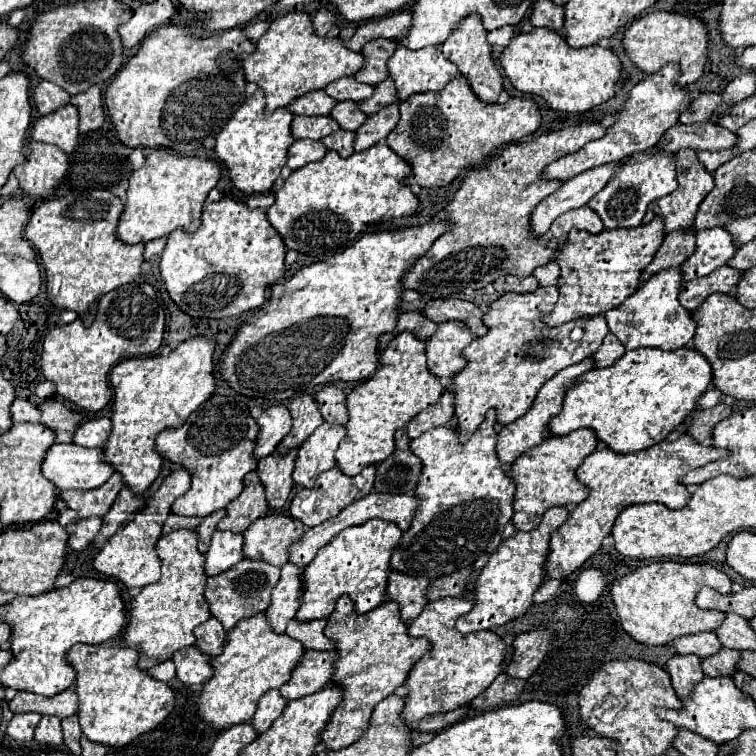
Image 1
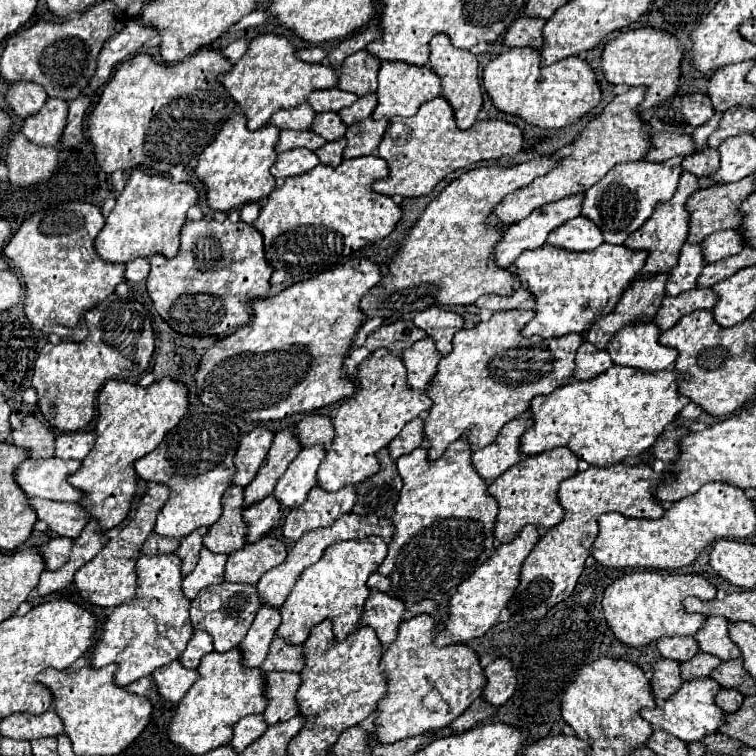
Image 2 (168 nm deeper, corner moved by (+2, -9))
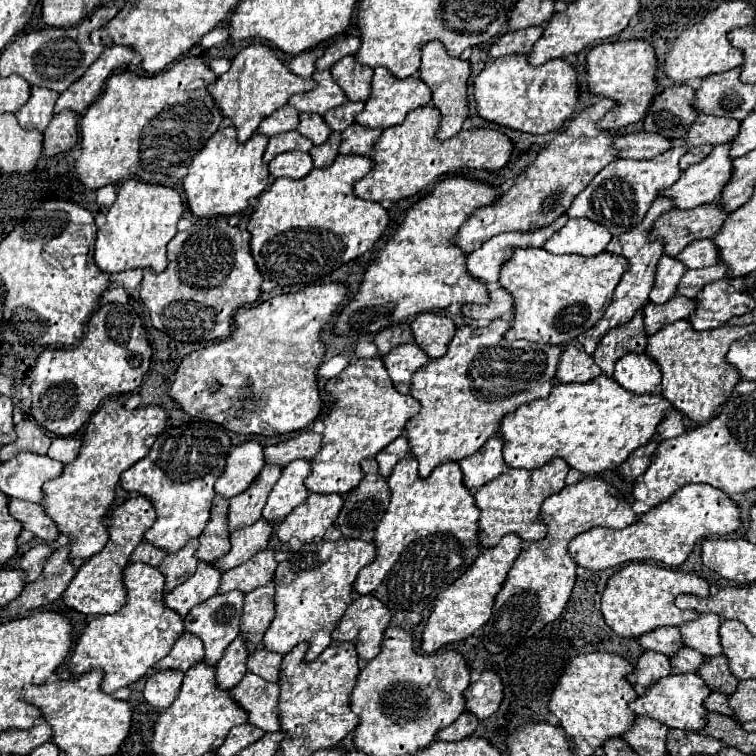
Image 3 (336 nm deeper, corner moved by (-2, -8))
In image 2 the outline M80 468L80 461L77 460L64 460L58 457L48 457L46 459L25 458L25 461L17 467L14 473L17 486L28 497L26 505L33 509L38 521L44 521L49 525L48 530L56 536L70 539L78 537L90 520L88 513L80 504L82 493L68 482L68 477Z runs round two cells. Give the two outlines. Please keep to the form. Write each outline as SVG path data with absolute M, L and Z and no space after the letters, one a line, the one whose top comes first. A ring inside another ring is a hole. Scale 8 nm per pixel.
M25 458L22 465L17 467L14 479L28 498L80 502L82 493L68 482L68 477L80 468L80 461L77 460Z
M28 498L26 505L33 509L38 521L49 525L56 536L73 539L80 535L90 518L80 502L58 502L41 498Z

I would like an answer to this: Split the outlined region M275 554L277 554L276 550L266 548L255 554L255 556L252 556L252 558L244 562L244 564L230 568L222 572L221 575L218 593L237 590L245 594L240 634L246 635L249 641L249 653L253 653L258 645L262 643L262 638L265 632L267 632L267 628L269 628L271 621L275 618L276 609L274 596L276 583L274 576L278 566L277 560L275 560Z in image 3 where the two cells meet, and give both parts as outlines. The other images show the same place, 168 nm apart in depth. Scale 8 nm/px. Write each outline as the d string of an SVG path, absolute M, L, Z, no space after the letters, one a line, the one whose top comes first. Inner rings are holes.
M266 548L244 564L222 572L218 593L237 590L248 594L255 588L271 582L278 566L275 554L277 554L276 550Z
M272 579L271 582L245 594L240 634L246 635L249 641L249 653L253 653L262 643L267 628L275 618L275 589L276 583Z

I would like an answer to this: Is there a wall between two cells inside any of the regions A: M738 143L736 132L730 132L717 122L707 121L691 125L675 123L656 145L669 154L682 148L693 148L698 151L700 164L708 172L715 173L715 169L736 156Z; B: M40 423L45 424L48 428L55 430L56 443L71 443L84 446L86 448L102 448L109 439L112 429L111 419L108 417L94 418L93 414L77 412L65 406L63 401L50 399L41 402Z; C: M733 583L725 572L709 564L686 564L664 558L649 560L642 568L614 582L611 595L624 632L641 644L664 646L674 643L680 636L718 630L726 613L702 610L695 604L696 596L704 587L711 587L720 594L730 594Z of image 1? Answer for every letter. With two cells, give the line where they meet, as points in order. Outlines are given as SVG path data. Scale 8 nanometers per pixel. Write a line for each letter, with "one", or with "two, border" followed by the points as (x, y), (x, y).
A: two, border (697, 150), (715, 151), (726, 148), (734, 150)
B: two, border (93, 417), (83, 422), (77, 428), (72, 436), (73, 441)
C: one

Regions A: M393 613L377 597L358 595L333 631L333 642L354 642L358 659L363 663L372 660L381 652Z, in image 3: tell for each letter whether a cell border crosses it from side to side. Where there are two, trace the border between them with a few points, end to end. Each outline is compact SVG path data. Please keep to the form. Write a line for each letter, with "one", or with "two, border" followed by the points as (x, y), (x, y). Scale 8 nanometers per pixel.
A: one

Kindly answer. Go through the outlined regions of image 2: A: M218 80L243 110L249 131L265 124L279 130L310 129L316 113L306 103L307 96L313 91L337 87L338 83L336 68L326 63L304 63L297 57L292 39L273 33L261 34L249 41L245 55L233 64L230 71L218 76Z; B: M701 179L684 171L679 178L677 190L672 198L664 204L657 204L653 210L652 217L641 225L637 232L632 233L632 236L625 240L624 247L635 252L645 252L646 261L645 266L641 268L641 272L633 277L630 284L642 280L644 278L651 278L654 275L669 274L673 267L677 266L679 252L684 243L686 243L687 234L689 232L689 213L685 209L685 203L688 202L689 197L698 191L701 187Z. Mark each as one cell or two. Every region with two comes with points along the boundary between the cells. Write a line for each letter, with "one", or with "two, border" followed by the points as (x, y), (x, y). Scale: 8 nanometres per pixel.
A: two, border (305, 103), (302, 102), (277, 110), (268, 119), (268, 123)
B: one

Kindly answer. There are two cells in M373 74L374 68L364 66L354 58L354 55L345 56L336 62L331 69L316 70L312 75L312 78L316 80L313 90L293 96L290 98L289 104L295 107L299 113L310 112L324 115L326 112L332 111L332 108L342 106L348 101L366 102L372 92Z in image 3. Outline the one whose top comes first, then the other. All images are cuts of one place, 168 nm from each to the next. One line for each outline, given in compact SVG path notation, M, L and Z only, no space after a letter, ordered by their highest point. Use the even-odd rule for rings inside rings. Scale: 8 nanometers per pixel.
M354 55L345 56L330 71L333 81L343 89L349 101L366 102L371 96L374 68L364 66Z
M330 69L316 70L312 78L316 80L313 90L297 94L289 100L290 106L295 107L299 113L324 115L349 101L347 94L333 81Z

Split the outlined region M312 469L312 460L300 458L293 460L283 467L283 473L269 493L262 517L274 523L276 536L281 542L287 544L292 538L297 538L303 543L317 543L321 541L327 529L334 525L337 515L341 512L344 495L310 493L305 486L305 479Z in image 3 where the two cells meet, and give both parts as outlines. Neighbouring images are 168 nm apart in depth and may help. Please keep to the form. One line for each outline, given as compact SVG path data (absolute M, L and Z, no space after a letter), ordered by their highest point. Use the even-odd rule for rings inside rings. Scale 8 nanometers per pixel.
M300 458L293 460L283 467L283 473L269 493L262 517L265 520L279 524L287 515L292 514L297 506L310 495L310 490L305 486L305 479L312 469L312 460Z
M310 493L301 506L275 526L276 536L287 544L292 538L303 543L321 541L343 508L344 495Z

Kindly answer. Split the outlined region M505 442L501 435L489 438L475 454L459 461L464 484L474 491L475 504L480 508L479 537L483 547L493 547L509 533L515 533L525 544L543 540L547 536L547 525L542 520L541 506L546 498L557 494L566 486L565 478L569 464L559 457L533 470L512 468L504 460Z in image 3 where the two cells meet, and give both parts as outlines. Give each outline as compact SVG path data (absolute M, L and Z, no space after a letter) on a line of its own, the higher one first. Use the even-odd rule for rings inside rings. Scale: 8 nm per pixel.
M501 435L492 436L475 454L459 461L467 488L475 491L507 472L509 465L504 460L504 445Z
M559 457L553 458L542 467L524 470L509 467L507 472L487 482L474 491L475 504L480 508L479 537L483 547L493 547L509 533L515 533L525 544L543 540L547 536L547 525L542 520L541 506L546 498L557 494L566 486L565 478L569 464Z

